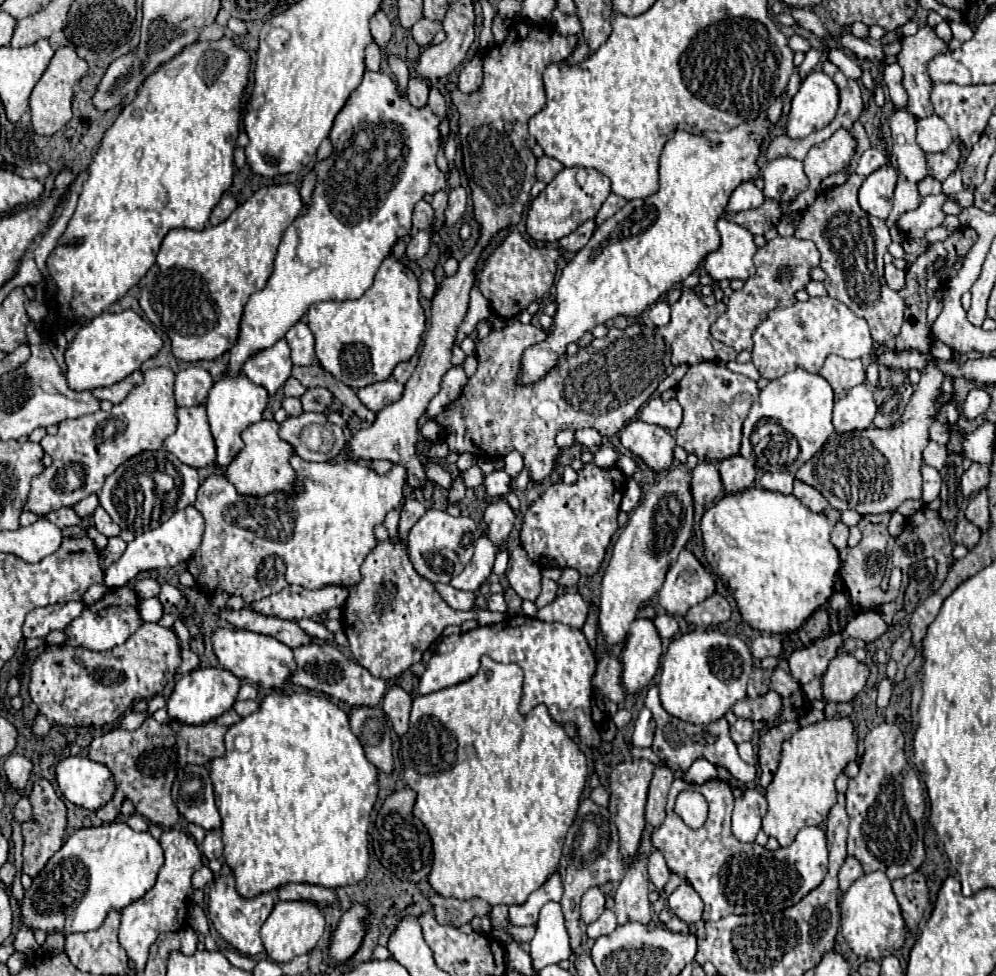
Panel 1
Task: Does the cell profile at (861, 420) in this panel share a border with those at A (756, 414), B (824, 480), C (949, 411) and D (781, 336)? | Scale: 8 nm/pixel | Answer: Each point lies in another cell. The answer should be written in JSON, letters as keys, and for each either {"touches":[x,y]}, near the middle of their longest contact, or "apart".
{"A":{"touches":[832,416]},"B":{"touches":[853,430]},"C":"apart","D":"apart"}

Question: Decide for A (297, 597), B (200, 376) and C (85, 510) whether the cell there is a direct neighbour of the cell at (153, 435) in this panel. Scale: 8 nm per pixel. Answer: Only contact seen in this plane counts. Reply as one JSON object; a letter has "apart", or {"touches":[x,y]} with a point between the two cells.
{"A":"apart","B":{"touches":[173,391]},"C":{"touches":[84,498]}}

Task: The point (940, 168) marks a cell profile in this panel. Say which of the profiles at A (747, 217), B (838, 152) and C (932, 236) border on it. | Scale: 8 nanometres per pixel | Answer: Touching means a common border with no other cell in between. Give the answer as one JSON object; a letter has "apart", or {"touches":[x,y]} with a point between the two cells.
{"A":"apart","B":"apart","C":"apart"}

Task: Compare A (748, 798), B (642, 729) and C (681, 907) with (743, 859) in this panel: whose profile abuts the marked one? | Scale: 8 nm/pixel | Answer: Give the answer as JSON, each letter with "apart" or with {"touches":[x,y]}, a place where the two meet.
{"A":{"touches":[731,829]},"B":"apart","C":{"touches":[698,895]}}

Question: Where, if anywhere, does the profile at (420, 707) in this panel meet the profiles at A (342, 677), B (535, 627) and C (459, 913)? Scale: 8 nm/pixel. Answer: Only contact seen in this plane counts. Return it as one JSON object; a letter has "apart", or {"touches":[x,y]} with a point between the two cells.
{"A":"apart","B":{"touches":[522,687]},"C":{"touches":[464,900]}}

